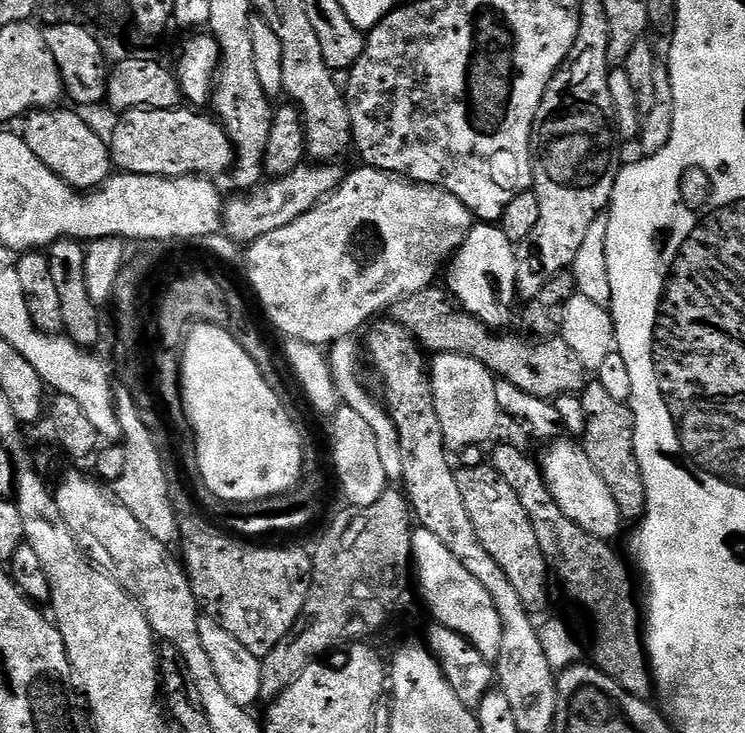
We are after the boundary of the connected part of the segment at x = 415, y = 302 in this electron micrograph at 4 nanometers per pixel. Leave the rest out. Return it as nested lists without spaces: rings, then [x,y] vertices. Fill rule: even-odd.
[[[443,287],[423,288],[418,294],[399,300],[392,305],[390,316],[410,330],[429,353],[449,352],[474,358],[485,364],[493,376],[512,383],[534,398],[555,402],[560,396],[574,396],[584,391],[584,363],[570,346],[566,346],[564,339],[540,338],[533,342],[527,335],[508,336],[510,334],[493,331],[465,311]]]

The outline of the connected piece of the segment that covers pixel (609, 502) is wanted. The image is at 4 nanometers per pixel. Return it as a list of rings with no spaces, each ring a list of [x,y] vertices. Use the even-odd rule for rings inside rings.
[[[557,438],[545,448],[548,449],[545,450],[544,457],[539,457],[538,463],[550,494],[554,494],[554,502],[562,506],[562,514],[578,522],[582,530],[603,540],[615,541],[614,538],[619,534],[620,527],[625,527],[624,515],[618,510],[614,494],[610,494],[606,482],[602,482],[602,474],[594,470],[594,465],[590,463],[590,458],[585,454],[583,447],[575,439]]]

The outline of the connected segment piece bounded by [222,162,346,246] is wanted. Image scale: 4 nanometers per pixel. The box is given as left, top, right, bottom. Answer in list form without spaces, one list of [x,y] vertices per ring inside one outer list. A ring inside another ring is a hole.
[[[305,162],[290,174],[273,179],[268,192],[252,190],[247,194],[236,194],[240,196],[223,205],[222,232],[234,243],[247,246],[274,230],[282,230],[282,226],[290,226],[290,222],[302,218],[302,214],[328,199],[340,187],[346,172],[338,165],[336,162]]]

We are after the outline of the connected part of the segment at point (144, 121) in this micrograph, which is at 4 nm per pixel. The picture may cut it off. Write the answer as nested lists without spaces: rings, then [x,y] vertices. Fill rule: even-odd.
[[[188,106],[174,108],[132,108],[121,112],[115,118],[116,125],[110,135],[110,151],[113,165],[121,173],[129,172],[139,176],[203,176],[219,178],[235,165],[236,150],[220,121],[211,115],[203,116],[203,111],[193,111]]]

